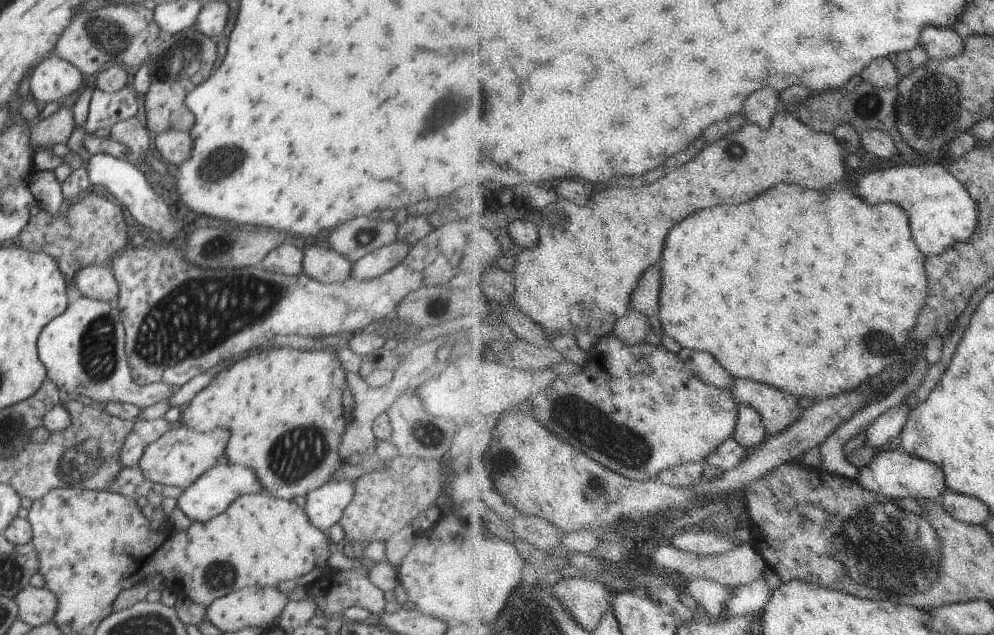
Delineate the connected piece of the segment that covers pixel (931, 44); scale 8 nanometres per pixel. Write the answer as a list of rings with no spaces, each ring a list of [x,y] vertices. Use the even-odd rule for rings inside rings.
[[[926,26],[922,30],[919,47],[929,54],[929,59],[952,59],[962,53],[964,40],[952,29]]]

